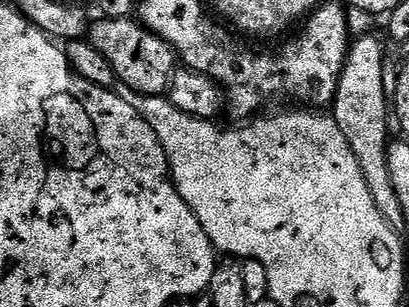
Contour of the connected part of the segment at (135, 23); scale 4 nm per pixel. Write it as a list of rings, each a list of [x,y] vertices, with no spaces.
[[[129,16],[95,19],[90,25],[88,39],[111,63],[112,70],[116,70],[119,81],[124,86],[145,96],[160,96],[169,89],[170,80],[176,71],[176,53],[164,38],[155,32],[149,32],[145,24],[137,19]]]

